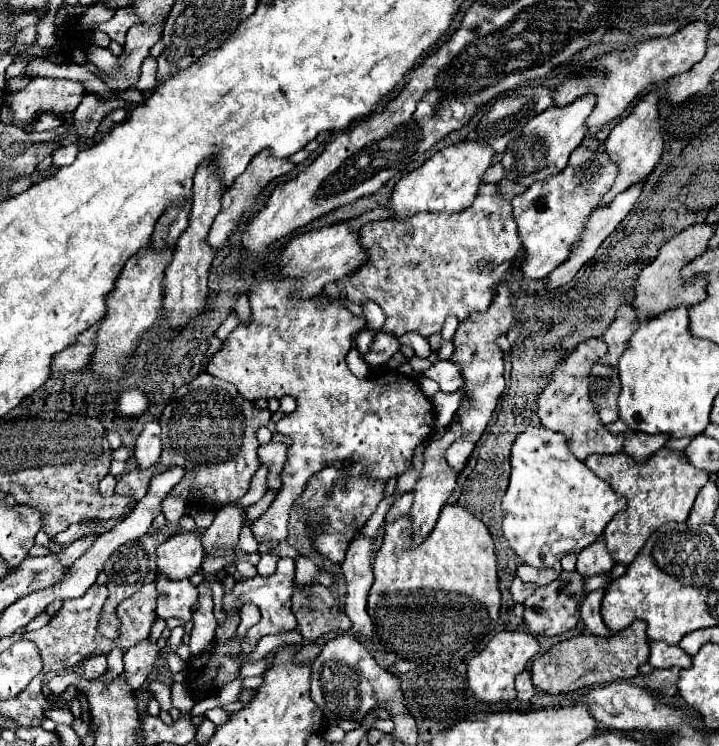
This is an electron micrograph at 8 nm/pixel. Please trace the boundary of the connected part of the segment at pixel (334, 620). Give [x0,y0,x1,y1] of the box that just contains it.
[291,583,351,641]

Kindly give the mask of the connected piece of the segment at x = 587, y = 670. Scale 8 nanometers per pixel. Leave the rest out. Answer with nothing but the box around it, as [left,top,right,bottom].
[531,621,649,693]

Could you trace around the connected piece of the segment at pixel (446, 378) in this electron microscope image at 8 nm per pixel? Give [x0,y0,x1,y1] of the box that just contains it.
[423,361,461,393]

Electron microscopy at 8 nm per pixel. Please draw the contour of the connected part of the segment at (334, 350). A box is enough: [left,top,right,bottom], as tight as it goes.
[207,279,435,561]

